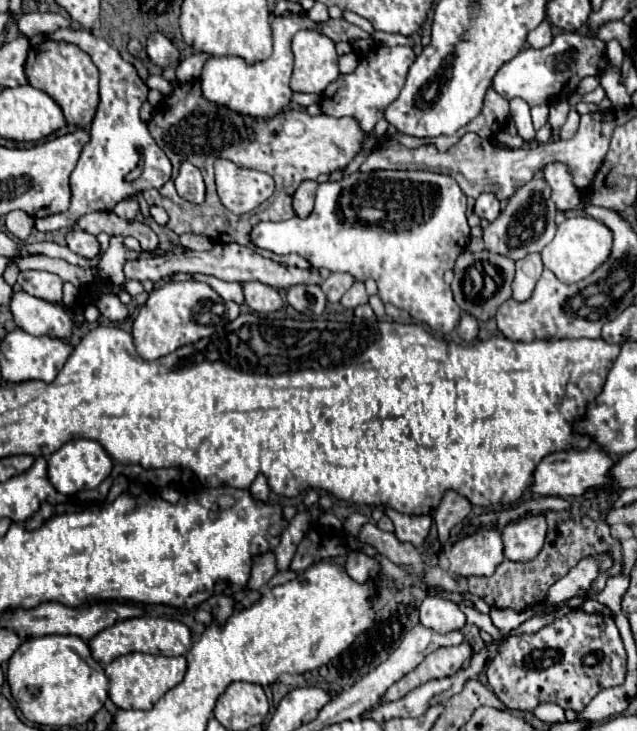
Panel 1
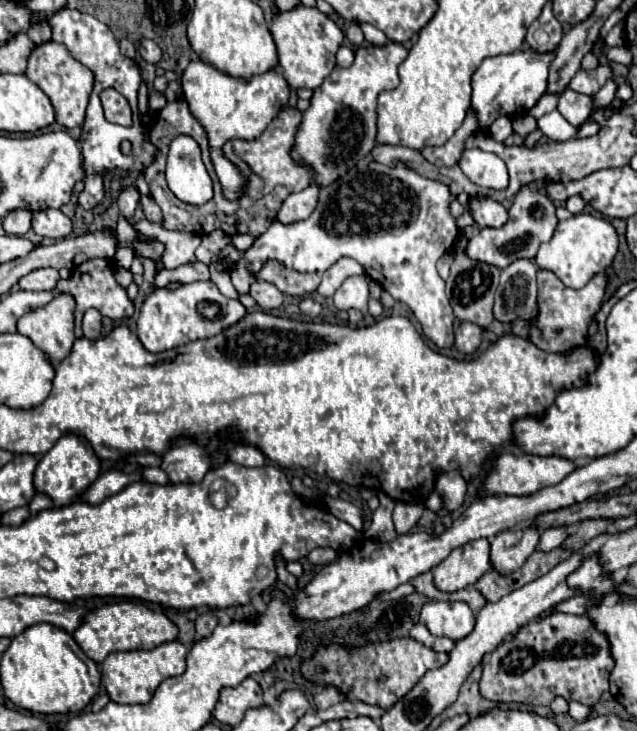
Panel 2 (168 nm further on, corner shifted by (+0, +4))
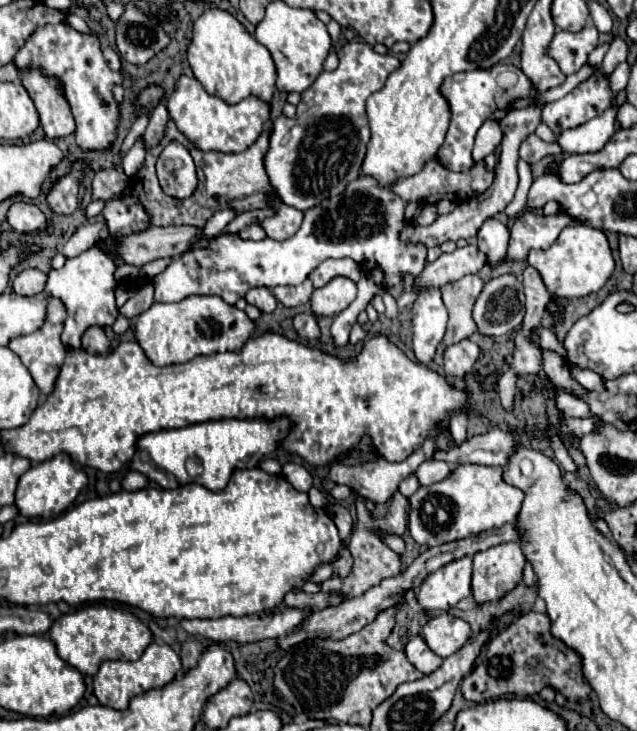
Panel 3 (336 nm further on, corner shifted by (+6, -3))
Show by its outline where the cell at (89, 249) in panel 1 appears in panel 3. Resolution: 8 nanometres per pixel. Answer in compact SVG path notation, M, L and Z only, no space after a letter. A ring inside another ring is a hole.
M17 202L7 212L7 222L17 232L37 232L47 228L45 214L33 202Z

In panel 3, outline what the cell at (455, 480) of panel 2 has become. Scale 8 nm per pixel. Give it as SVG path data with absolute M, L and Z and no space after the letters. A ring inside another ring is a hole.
M461 414L461 416L457 416L457 418L453 418L451 420L451 424L449 424L449 432L451 432L451 436L453 436L453 440L461 446L467 438L467 418L465 418L465 414Z

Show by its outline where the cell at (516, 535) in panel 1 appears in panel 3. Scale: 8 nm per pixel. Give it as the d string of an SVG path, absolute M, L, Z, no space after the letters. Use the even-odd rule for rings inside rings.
M505 542L473 556L473 596L477 604L497 600L521 582L525 566L523 550L517 542Z

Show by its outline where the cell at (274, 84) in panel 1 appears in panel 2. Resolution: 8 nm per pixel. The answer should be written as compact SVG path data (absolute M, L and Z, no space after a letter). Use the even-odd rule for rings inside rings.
M191 61L181 75L181 91L195 119L203 125L209 137L210 156L214 170L223 185L223 193L227 199L237 199L243 195L246 179L240 170L228 159L224 158L221 147L225 141L233 139L255 139L265 127L273 121L273 117L287 105L289 85L279 71L267 71L263 75L255 75L247 83L235 77L225 75L223 71L205 65L203 61Z

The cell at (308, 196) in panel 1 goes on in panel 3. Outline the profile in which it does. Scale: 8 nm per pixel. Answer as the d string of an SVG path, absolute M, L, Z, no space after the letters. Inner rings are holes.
M281 204L273 216L265 218L263 222L259 222L263 226L263 230L267 232L269 238L275 238L275 240L287 240L289 236L293 236L297 232L297 228L301 226L303 222L303 212L293 208L293 206L287 206L287 204Z

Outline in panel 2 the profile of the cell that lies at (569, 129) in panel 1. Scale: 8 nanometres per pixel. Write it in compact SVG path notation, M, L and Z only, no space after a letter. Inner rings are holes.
M565 89L559 95L557 111L571 123L571 125L581 125L585 123L591 113L595 111L595 99L591 95L581 95L571 89Z

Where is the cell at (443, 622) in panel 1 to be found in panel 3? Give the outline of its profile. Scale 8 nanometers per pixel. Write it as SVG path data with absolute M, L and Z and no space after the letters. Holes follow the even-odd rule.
M449 612L429 618L427 624L423 626L423 638L427 646L441 658L455 654L469 640L469 636L471 636L469 624L457 616L451 616Z

